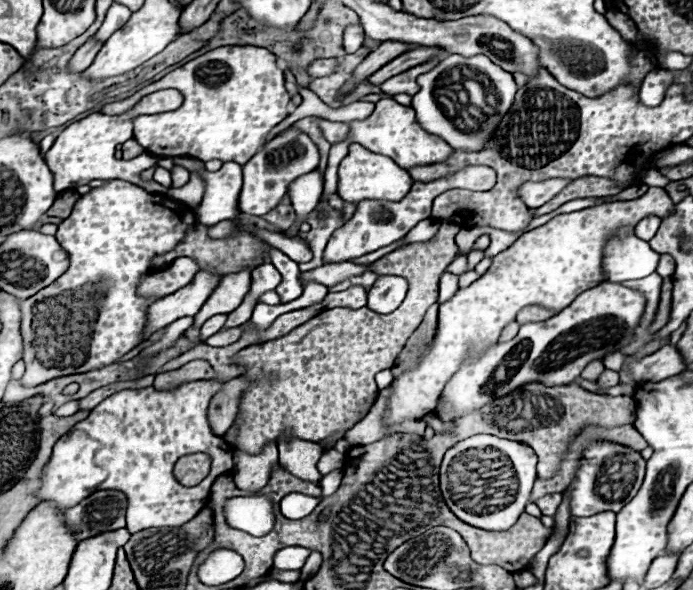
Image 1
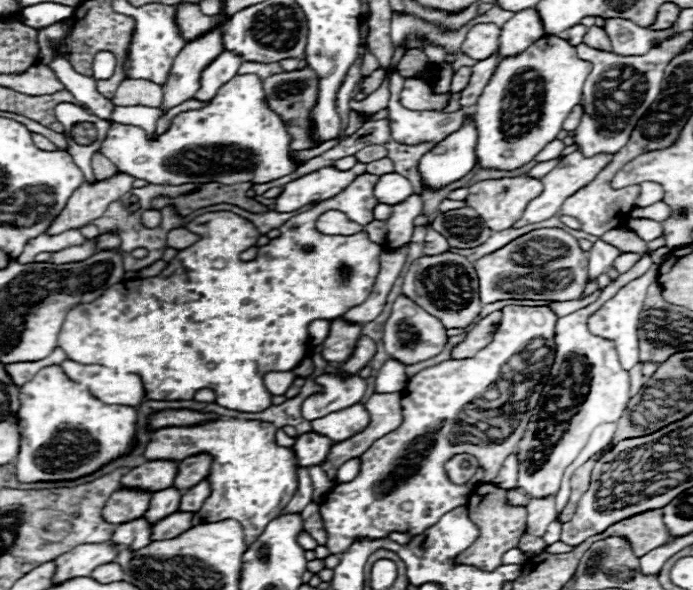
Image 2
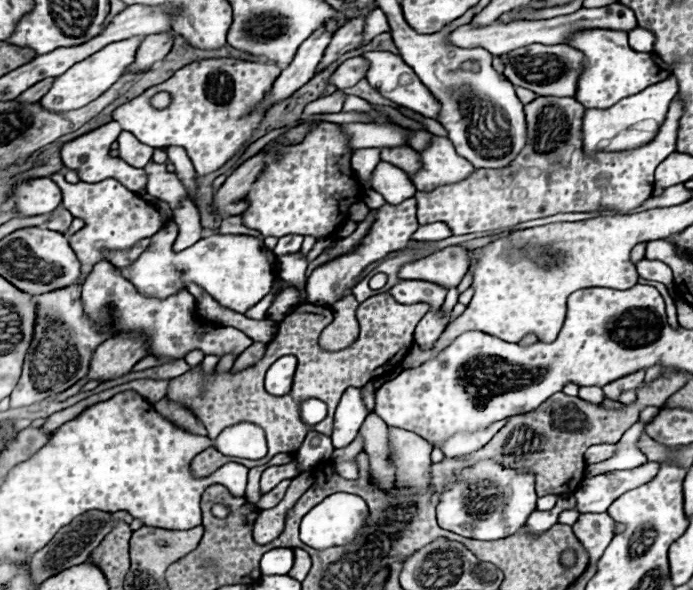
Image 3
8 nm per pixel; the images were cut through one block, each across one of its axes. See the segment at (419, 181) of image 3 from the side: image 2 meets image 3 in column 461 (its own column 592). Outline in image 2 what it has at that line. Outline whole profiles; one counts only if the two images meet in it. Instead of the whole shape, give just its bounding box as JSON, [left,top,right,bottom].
[514,150,614,228]

